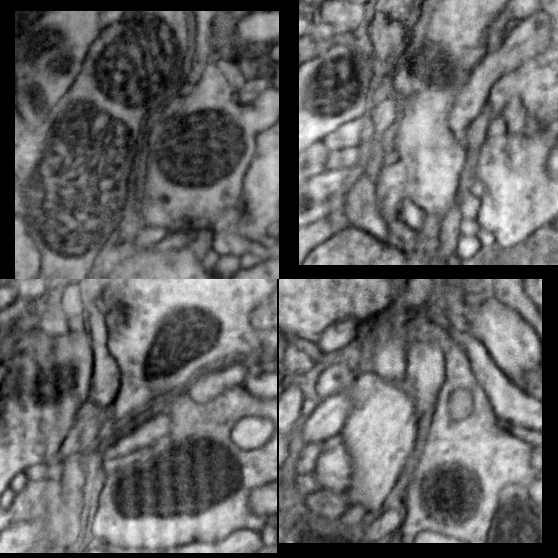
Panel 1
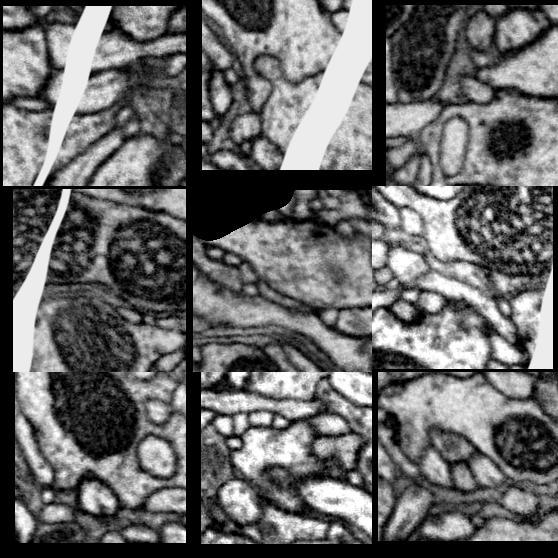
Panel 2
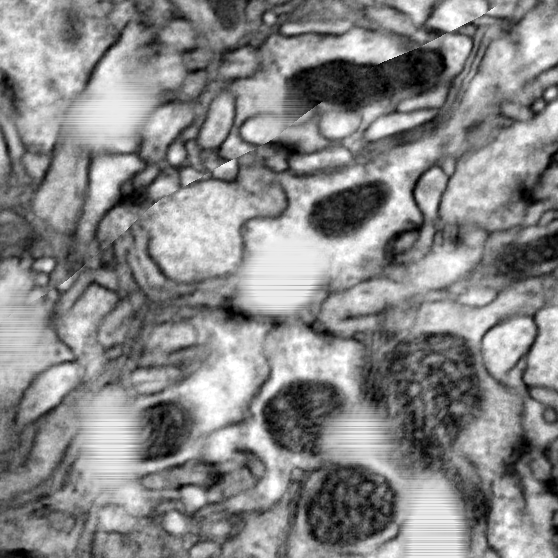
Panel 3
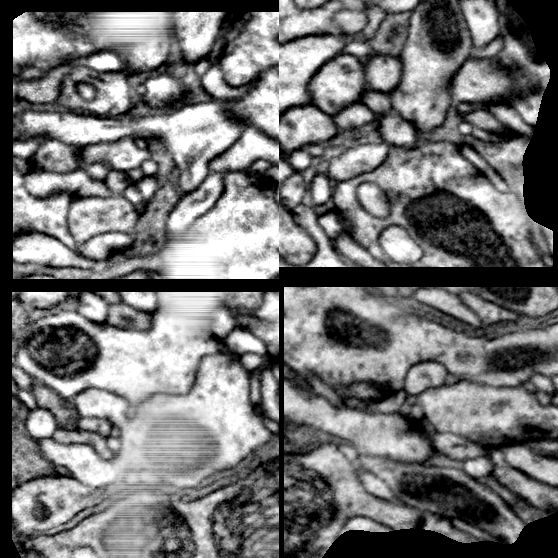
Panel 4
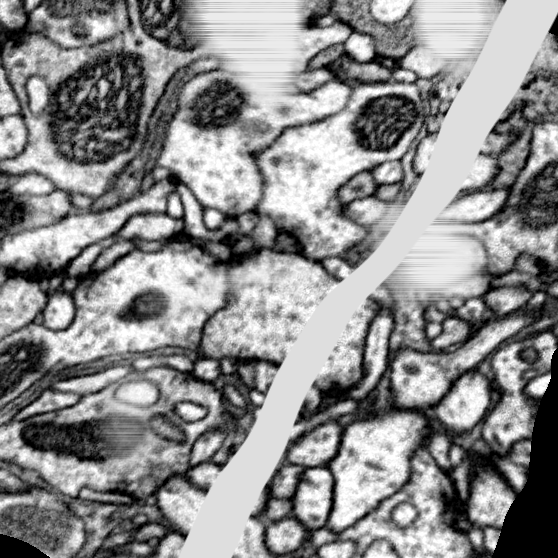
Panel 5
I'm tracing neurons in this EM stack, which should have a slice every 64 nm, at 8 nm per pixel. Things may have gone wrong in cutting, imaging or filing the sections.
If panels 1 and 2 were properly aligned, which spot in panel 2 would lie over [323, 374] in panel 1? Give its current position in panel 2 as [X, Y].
[231, 155]

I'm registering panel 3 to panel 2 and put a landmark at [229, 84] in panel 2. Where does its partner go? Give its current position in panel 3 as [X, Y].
[273, 163]

